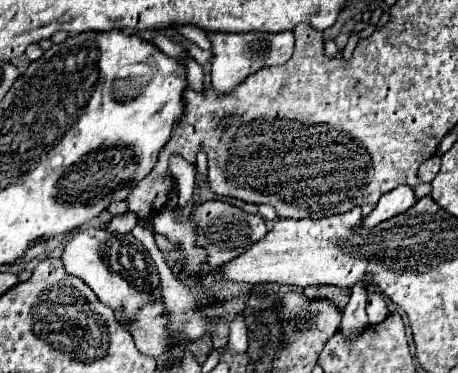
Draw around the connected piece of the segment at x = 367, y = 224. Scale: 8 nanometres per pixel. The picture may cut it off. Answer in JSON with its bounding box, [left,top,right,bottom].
[354,185,416,231]

